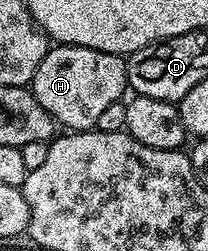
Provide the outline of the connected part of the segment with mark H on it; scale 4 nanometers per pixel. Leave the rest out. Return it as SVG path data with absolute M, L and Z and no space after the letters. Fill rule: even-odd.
M52 46L45 53L37 73L33 73L29 90L55 118L60 128L72 131L90 131L97 128L97 117L107 106L120 102L127 86L127 61L122 55L105 53L88 47Z

